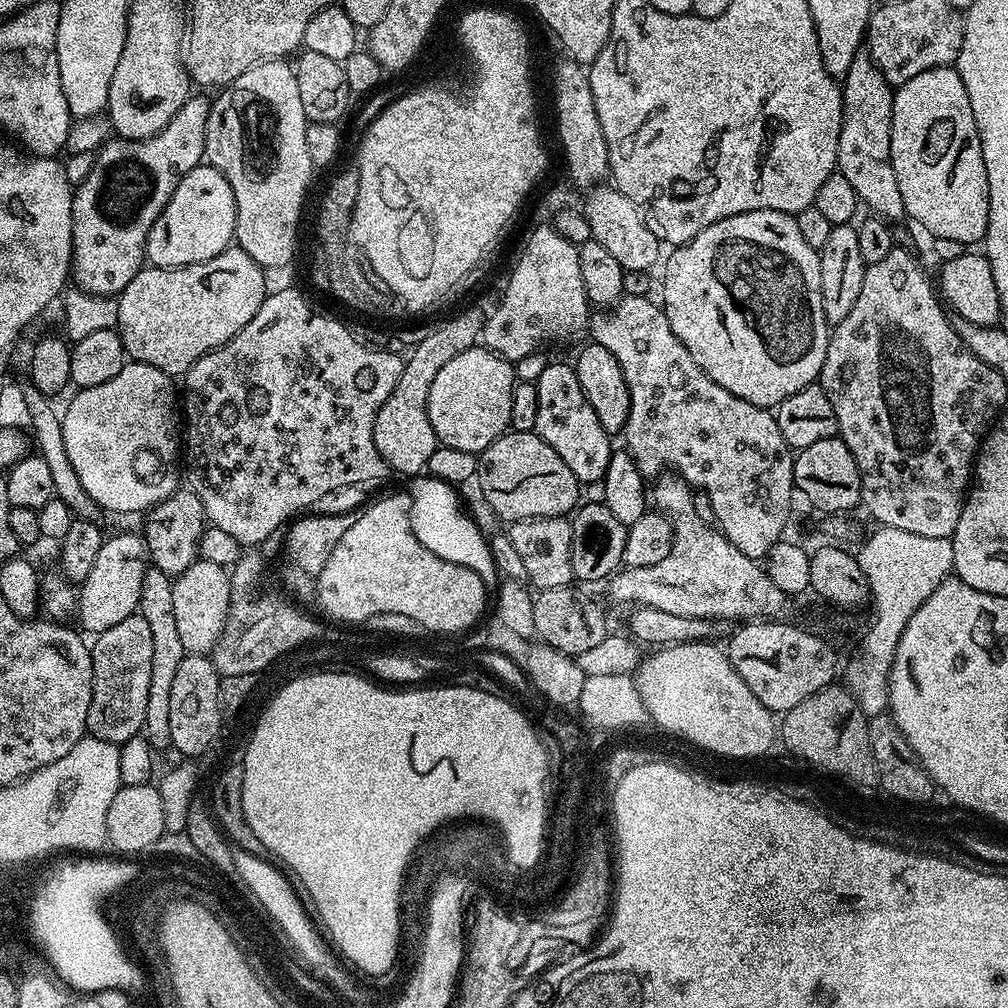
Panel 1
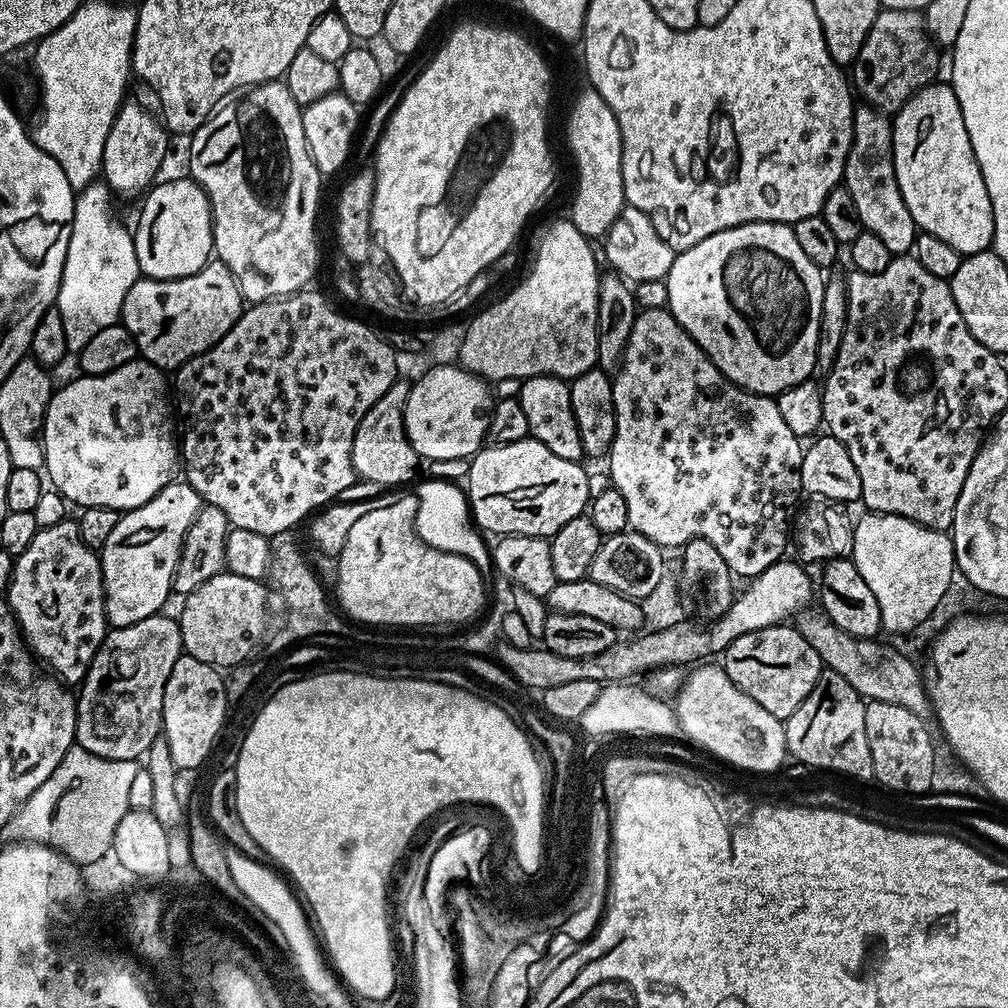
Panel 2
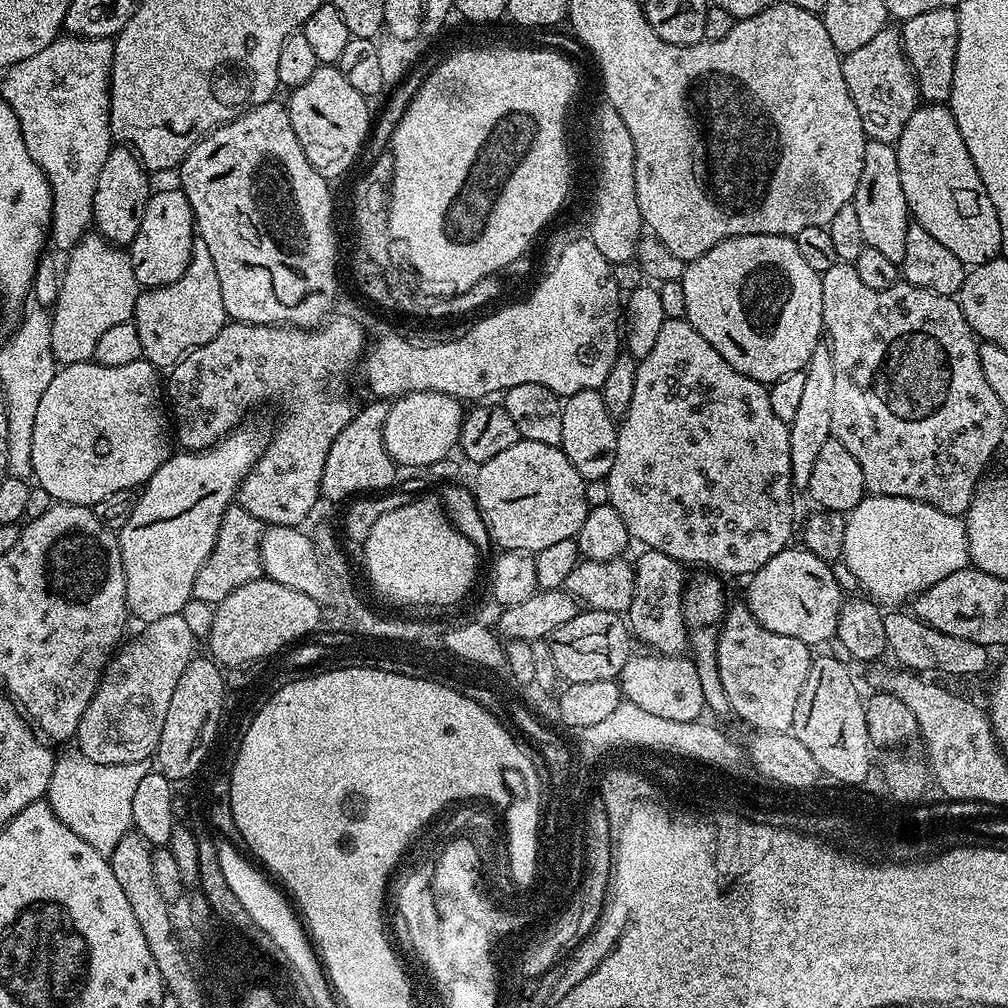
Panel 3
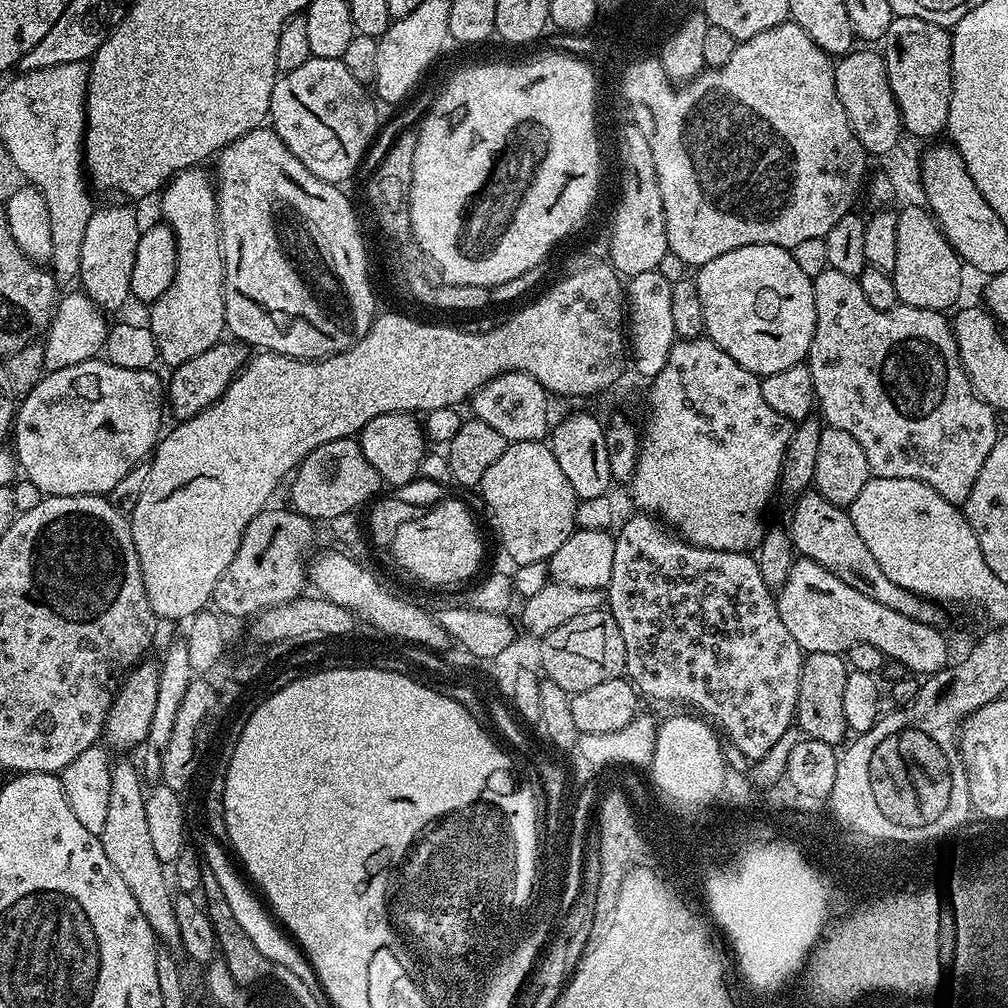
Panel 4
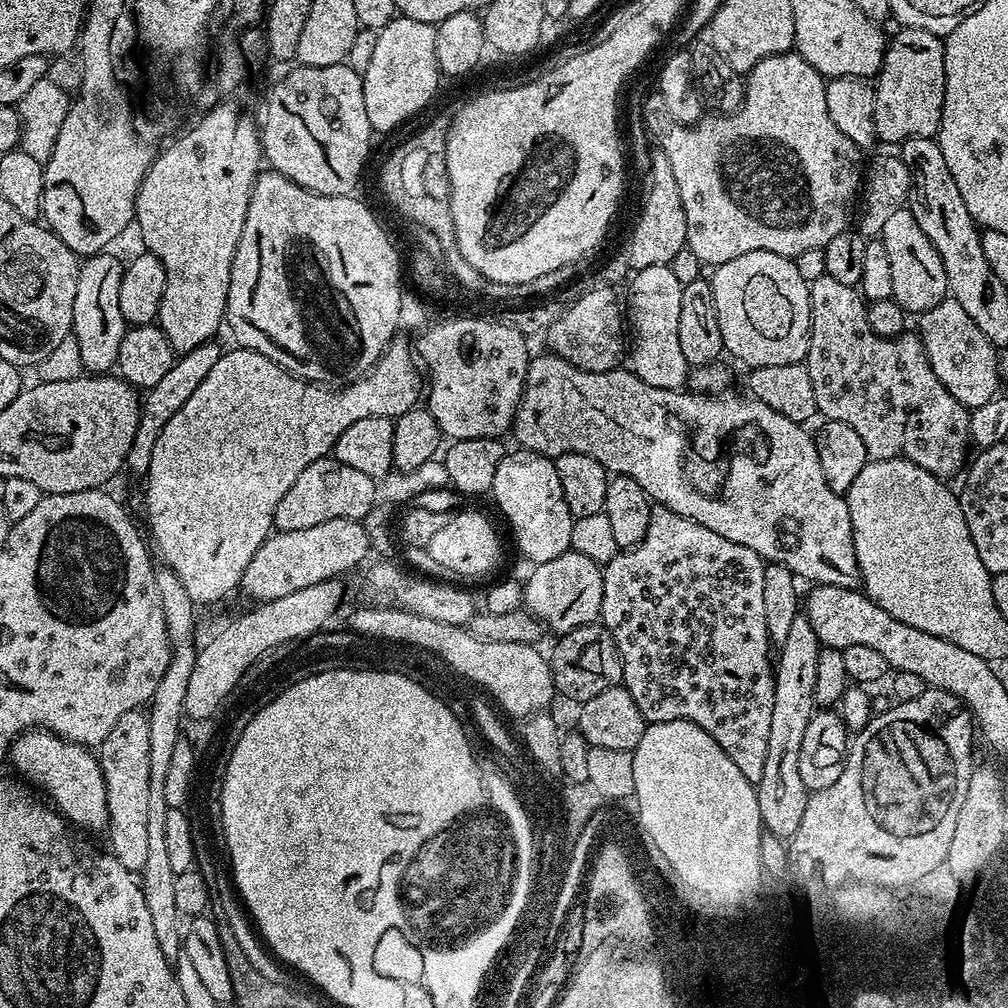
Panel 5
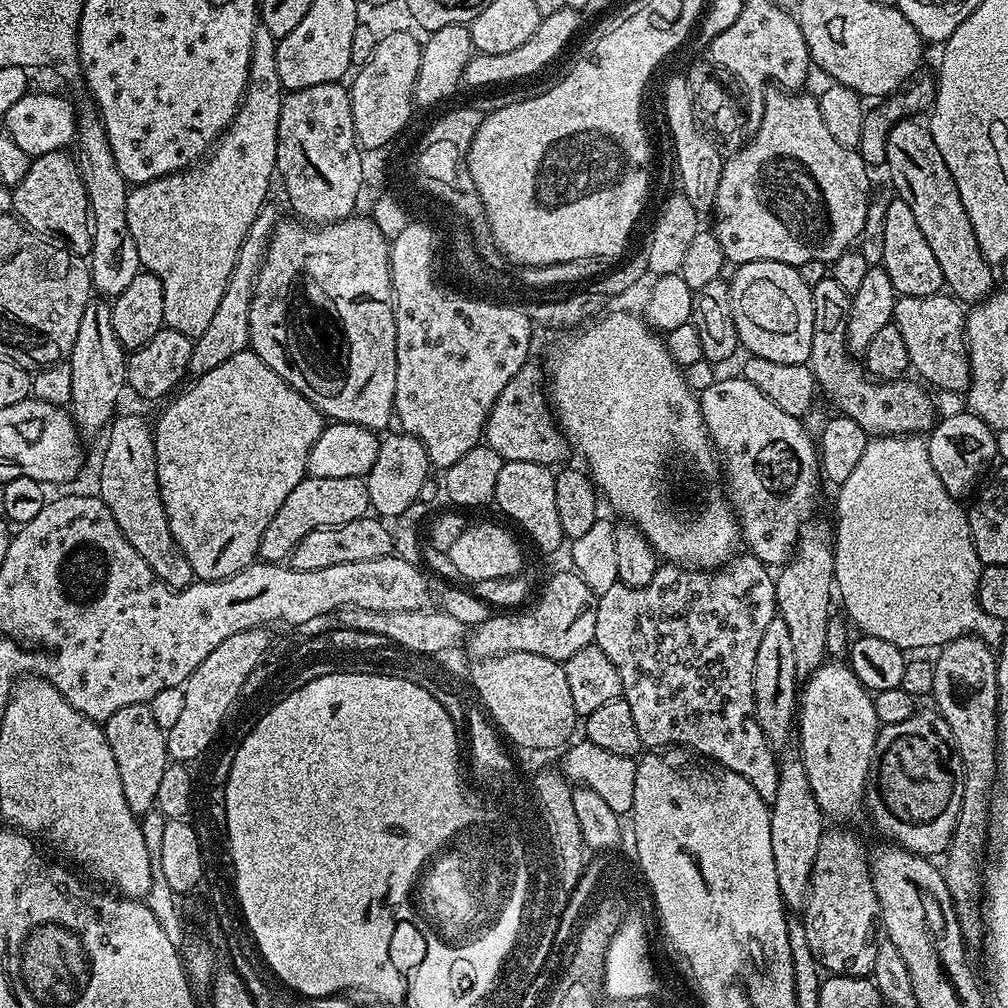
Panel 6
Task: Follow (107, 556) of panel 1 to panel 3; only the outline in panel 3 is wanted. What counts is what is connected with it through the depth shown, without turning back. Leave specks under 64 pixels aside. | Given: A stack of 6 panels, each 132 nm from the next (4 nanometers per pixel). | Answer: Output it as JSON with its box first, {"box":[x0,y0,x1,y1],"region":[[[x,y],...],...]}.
{"box":[118,422,269,622],"region":[[[245,422],[210,449],[202,452],[177,451],[162,466],[158,466],[156,473],[143,485],[136,504],[118,528],[122,570],[126,574],[126,602],[129,613],[135,619],[137,616],[141,622],[149,622],[182,612],[192,598],[198,570],[202,570],[206,558],[210,558],[210,550],[214,550],[222,514],[226,514],[235,501],[236,491],[264,453],[269,439],[267,431],[264,433],[258,425]]]}

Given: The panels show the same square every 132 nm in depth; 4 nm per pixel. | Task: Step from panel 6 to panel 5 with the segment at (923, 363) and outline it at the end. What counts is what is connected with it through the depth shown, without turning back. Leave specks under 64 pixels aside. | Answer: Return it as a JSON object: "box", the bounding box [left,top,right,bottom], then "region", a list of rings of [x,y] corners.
{"box":[918,298,1002,410],"region":[[[945,298],[938,302],[938,306],[923,312],[919,320],[918,335],[934,374],[938,374],[938,382],[942,382],[942,386],[946,386],[946,390],[950,390],[950,394],[954,394],[954,398],[969,410],[995,400],[1002,387],[1000,356],[990,338],[986,338],[986,334],[982,334],[970,319],[970,314],[966,314],[956,300]]]}

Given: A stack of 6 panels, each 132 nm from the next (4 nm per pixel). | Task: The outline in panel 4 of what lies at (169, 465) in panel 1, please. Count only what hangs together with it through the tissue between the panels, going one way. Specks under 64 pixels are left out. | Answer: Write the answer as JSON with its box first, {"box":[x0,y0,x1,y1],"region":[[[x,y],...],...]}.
{"box":[14,358,166,496],"region":[[[97,358],[78,362],[78,366],[66,366],[66,370],[45,371],[39,382],[19,401],[16,410],[14,421],[16,459],[26,479],[34,482],[34,486],[38,486],[38,490],[44,496],[103,496],[110,490],[114,490],[114,486],[118,486],[118,482],[122,482],[122,478],[126,478],[126,474],[130,474],[135,468],[141,467],[151,457],[162,436],[160,423],[164,420],[164,412],[166,416],[166,384],[162,376],[160,380],[159,374],[152,368],[126,370],[122,366],[109,364],[107,359]]]}

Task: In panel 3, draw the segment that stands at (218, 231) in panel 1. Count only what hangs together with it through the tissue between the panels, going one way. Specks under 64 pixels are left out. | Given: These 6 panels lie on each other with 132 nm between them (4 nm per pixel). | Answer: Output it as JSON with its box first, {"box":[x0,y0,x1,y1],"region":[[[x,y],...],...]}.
{"box":[130,187,198,289],"region":[[[179,187],[164,188],[153,191],[151,198],[146,202],[146,214],[142,214],[142,226],[138,226],[138,234],[132,239],[130,255],[134,266],[134,278],[140,283],[141,289],[160,288],[163,284],[174,282],[182,278],[192,257],[192,246],[198,239],[196,220],[192,216],[192,207],[184,197]]]}

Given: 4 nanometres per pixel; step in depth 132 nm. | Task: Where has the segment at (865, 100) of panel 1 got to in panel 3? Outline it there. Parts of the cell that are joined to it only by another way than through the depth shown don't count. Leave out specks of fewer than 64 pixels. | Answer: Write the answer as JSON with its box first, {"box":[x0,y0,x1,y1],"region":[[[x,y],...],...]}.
{"box":[851,140,910,266],"region":[[[869,140],[866,158],[862,158],[862,178],[858,178],[858,190],[854,190],[851,204],[858,213],[865,248],[878,250],[898,266],[906,258],[906,230],[910,213],[906,194],[902,194],[902,178],[898,178],[898,154],[893,145]]]}

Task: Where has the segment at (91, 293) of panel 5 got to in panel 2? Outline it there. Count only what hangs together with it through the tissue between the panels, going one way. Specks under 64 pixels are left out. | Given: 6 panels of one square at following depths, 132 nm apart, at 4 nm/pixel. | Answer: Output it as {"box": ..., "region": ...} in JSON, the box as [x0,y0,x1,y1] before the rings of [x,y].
{"box":[102,102,170,197],"region":[[[125,102],[114,118],[114,126],[110,126],[110,134],[106,134],[106,150],[102,150],[102,178],[117,197],[139,197],[147,193],[161,175],[160,167],[168,156],[170,133],[153,113],[152,116],[142,105]]]}

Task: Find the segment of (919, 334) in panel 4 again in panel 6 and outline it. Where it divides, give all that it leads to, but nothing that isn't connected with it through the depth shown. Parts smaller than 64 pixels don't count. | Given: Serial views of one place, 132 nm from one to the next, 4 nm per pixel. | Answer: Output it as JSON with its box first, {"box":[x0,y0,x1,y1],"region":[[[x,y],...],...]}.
{"box":[808,278,937,437],"region":[[[831,278],[811,285],[812,301],[814,302],[814,338],[810,346],[810,358],[808,364],[816,379],[817,389],[825,398],[833,404],[835,411],[841,416],[854,418],[858,426],[867,432],[869,437],[878,436],[902,436],[905,434],[924,434],[933,427],[937,419],[936,412],[932,409],[932,400],[927,396],[925,385],[915,379],[901,378],[898,380],[873,380],[864,370],[863,363],[859,359],[849,355],[848,339],[846,338],[846,322],[848,321],[849,293],[838,286]]]}

